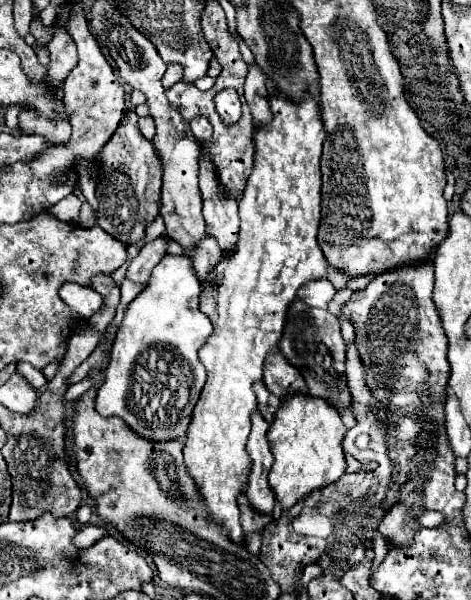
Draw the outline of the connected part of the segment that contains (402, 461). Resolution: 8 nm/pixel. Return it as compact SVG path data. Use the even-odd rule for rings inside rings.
M431 261L377 275L365 289L353 293L343 307L343 313L355 327L357 353L367 373L365 385L375 397L373 407L387 429L391 429L387 431L387 453L393 461L393 477L385 493L385 509L391 509L401 501L403 485L417 475L413 471L413 457L417 455L421 433L427 431L427 427L445 427L443 407L449 381L447 337L433 305ZM421 383L431 387L431 403L427 409L417 393L417 385Z

